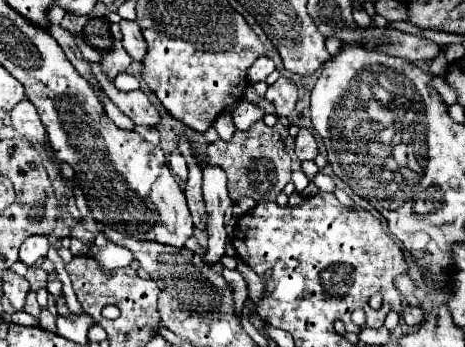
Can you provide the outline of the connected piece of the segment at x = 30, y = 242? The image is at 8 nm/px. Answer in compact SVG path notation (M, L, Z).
M34 234L28 240L24 240L24 244L20 246L20 260L26 266L32 266L32 264L36 264L36 260L44 258L48 250L50 250L48 234Z

